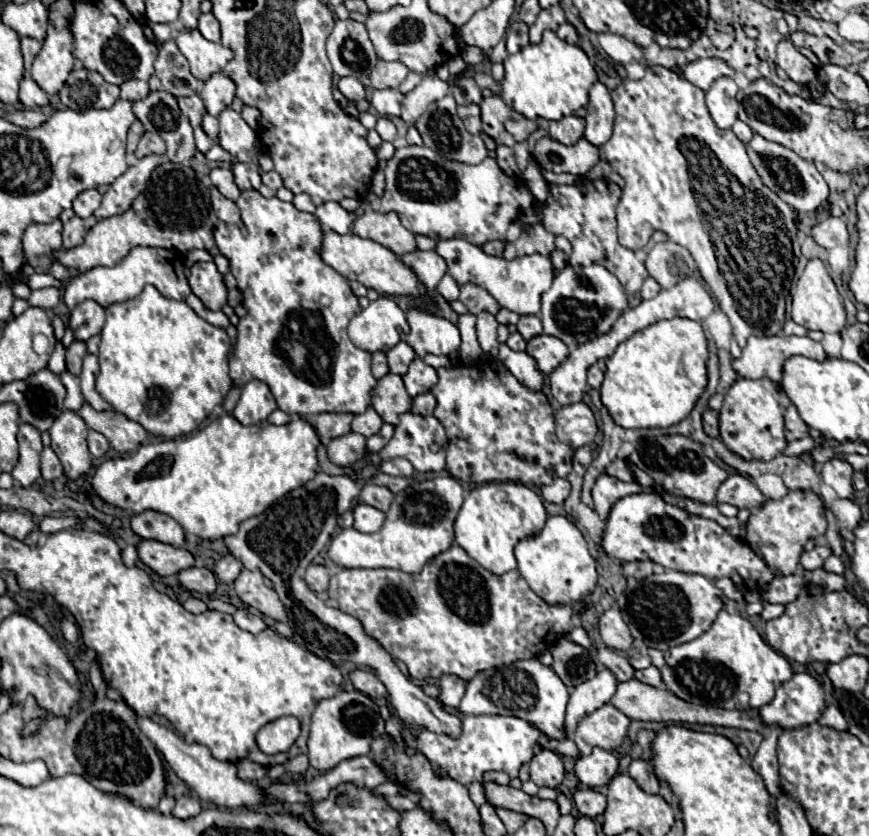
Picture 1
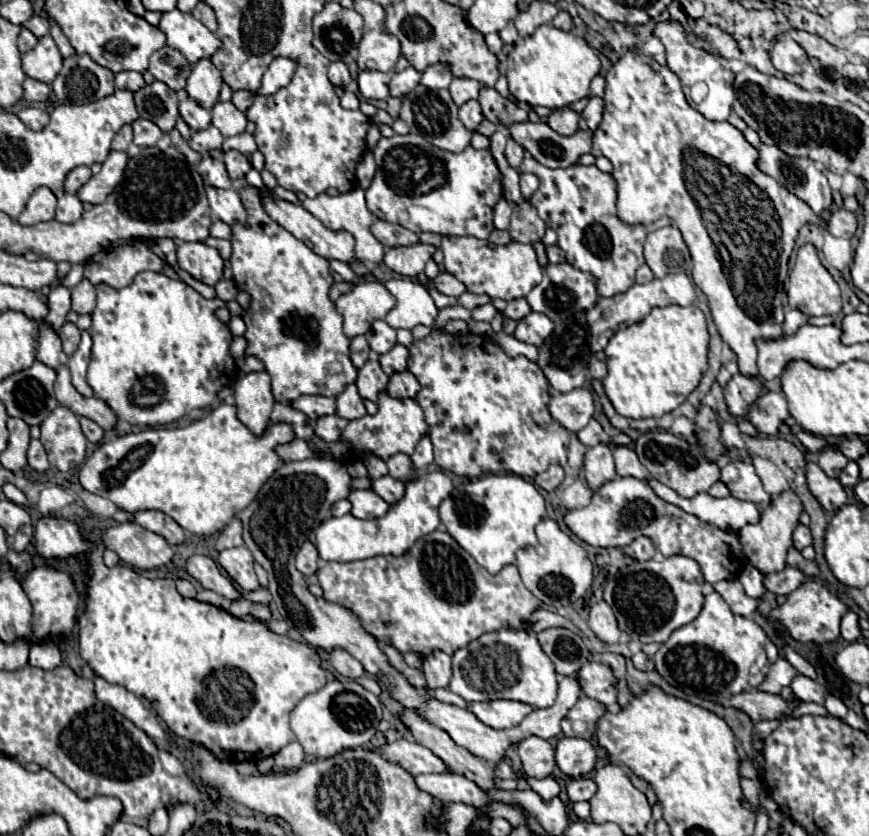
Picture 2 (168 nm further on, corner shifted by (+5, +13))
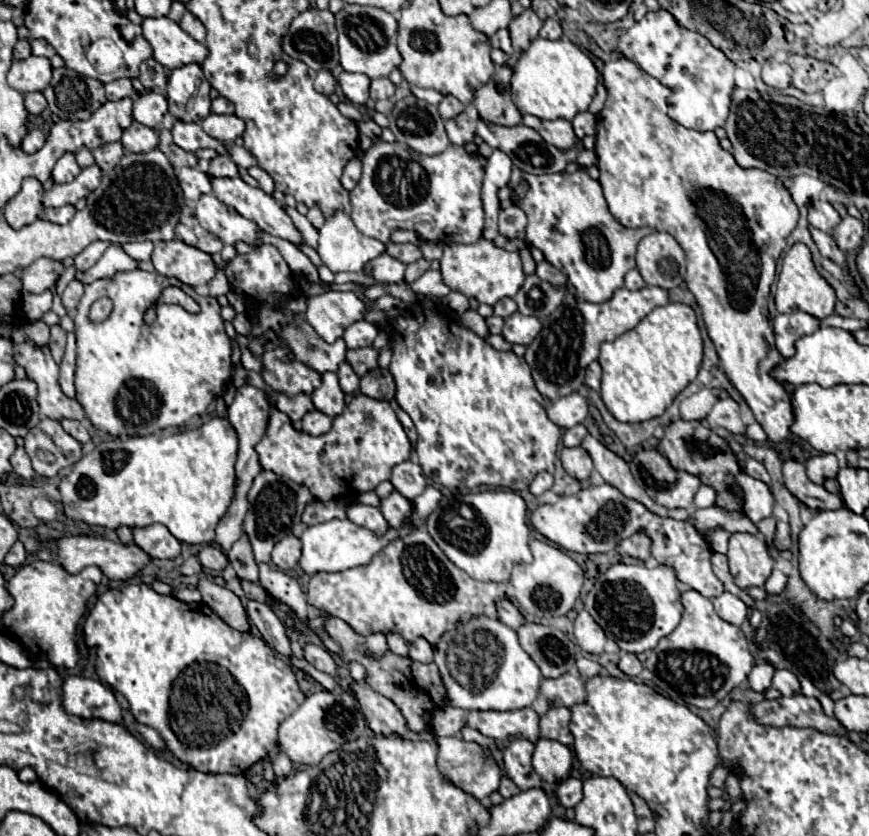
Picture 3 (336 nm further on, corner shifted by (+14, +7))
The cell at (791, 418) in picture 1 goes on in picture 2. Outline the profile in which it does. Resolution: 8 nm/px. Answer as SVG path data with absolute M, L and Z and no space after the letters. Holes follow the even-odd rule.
M765 393L761 395L743 417L763 435L777 435L783 421L789 417L787 401L781 393Z

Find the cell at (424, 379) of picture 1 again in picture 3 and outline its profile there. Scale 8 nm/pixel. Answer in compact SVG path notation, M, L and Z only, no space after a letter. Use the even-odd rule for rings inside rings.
M364 347L358 351L348 351L346 353L346 361L354 367L354 371L364 377L368 371L378 369L378 355L380 351L374 347Z

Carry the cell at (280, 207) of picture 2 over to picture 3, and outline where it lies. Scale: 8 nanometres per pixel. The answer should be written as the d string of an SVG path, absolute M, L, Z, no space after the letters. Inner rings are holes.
M212 177L212 189L214 189L214 195L222 203L234 207L242 217L254 221L262 231L266 231L270 235L276 235L276 237L282 237L282 239L286 239L286 241L290 241L290 243L294 243L298 247L306 243L304 237L302 237L302 233L296 229L294 221L290 219L290 215L284 211L284 207L280 203L276 203L274 197L266 195L260 187L250 187L240 177L234 177L234 179L218 179L218 177Z

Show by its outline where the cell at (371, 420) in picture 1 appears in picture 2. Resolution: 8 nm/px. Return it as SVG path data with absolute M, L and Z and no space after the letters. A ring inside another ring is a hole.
M355 383L347 385L347 389L335 397L335 403L337 403L337 415L343 417L343 419L359 419L363 417L367 411L363 407L363 399L361 395L357 393L357 387Z

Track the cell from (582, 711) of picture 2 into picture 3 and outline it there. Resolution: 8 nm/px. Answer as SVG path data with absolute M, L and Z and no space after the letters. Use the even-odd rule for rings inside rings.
M550 707L550 711L540 717L540 735L544 739L554 739L570 747L574 743L574 737L568 729L568 723L570 723L568 707Z

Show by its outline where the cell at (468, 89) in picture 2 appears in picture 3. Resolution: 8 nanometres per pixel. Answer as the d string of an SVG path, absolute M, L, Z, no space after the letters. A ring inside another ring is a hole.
M444 95L444 99L440 101L440 115L444 117L444 119L452 119L454 115L458 115L458 113L462 113L466 107L454 97L454 95Z

